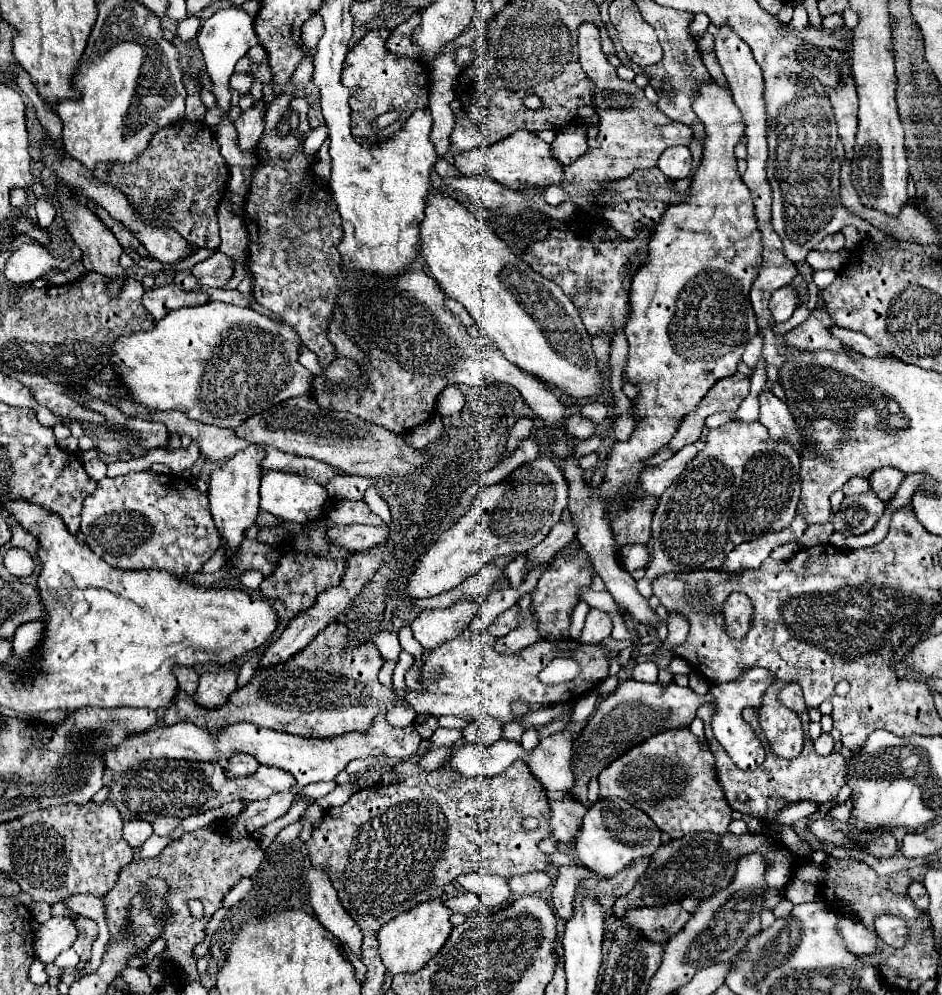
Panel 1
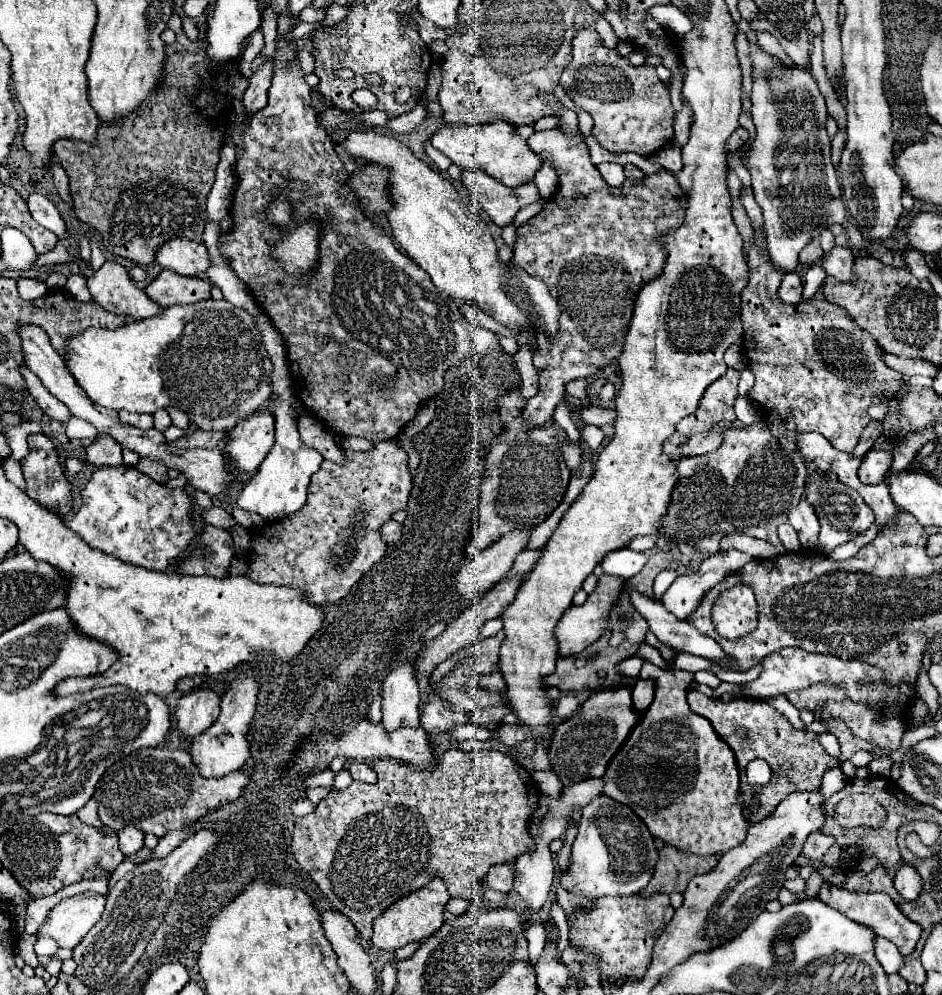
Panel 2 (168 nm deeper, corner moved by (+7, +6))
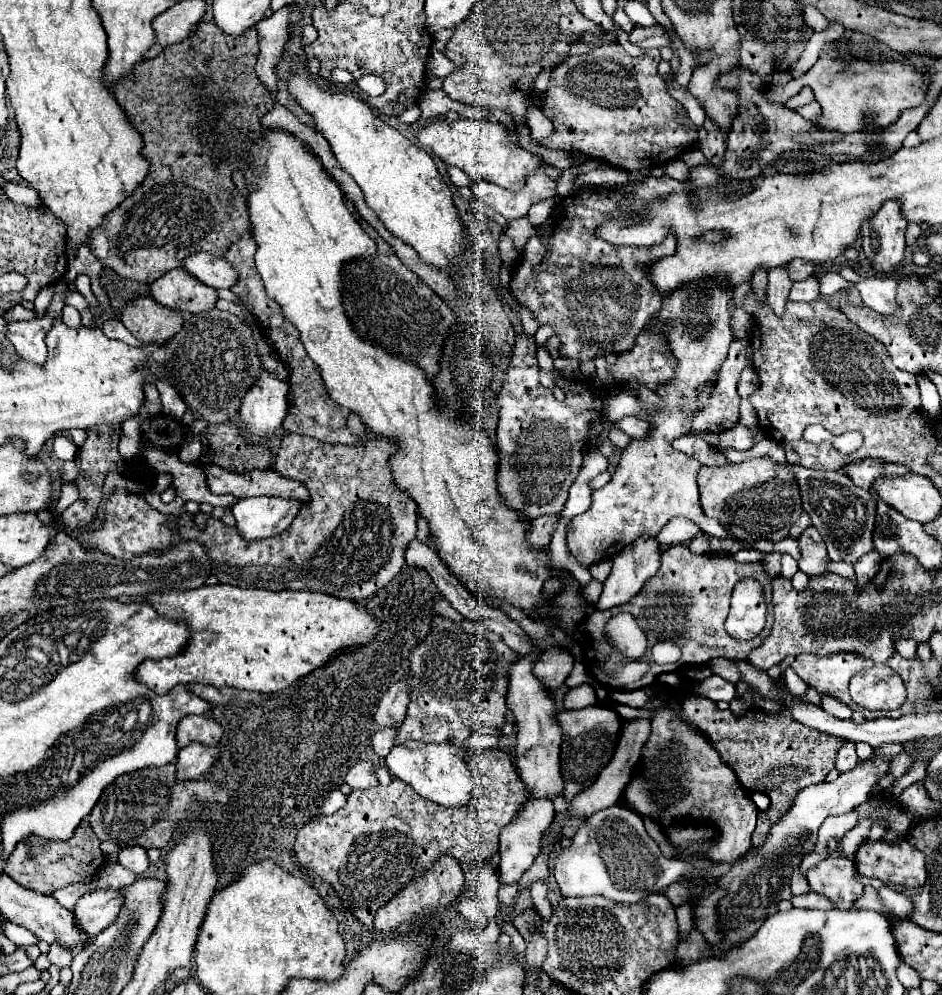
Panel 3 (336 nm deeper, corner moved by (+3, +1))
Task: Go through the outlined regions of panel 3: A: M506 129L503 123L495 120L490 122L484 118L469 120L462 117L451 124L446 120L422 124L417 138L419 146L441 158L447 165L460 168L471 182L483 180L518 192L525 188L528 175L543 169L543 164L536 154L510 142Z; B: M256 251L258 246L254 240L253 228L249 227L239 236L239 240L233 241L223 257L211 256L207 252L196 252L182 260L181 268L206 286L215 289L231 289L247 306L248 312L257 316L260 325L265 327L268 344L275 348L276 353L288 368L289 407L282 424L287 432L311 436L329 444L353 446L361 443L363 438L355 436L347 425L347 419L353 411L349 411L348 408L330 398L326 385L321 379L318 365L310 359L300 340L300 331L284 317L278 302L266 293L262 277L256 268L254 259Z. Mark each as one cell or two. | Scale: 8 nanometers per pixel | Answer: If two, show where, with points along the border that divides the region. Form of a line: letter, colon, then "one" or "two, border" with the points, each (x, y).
A: one
B: two, border (222, 257), (236, 272), (236, 281), (231, 288)

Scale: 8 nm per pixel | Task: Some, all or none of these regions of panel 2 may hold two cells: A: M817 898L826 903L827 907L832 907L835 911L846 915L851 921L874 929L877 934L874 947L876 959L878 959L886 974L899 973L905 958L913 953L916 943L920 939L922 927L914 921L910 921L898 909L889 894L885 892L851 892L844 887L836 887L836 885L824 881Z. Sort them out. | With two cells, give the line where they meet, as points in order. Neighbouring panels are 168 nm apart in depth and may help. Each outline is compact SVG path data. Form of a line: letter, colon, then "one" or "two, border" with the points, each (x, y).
A: two, border (877, 936), (883, 936), (889, 940), (905, 957)

